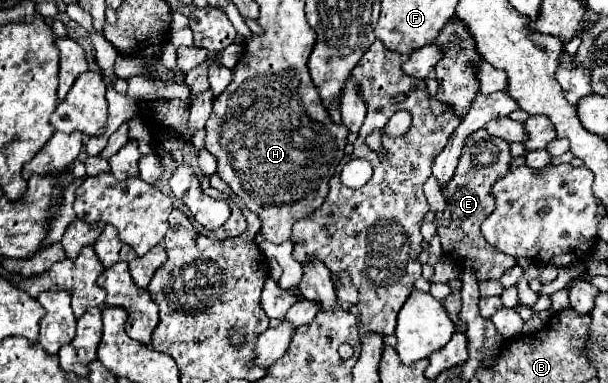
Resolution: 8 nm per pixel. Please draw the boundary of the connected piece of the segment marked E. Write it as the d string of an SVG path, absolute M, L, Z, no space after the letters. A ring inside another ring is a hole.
M478 130L472 136L466 138L464 150L460 154L460 162L456 168L456 174L450 182L444 184L444 198L446 208L442 212L436 212L436 234L440 236L444 256L454 260L458 268L472 268L478 280L498 280L502 264L516 262L512 256L506 256L500 252L500 264L496 264L494 254L496 248L492 248L480 234L480 224L492 214L494 210L494 196L492 196L492 184L510 170L510 148L508 142L502 138L490 136L486 130Z

